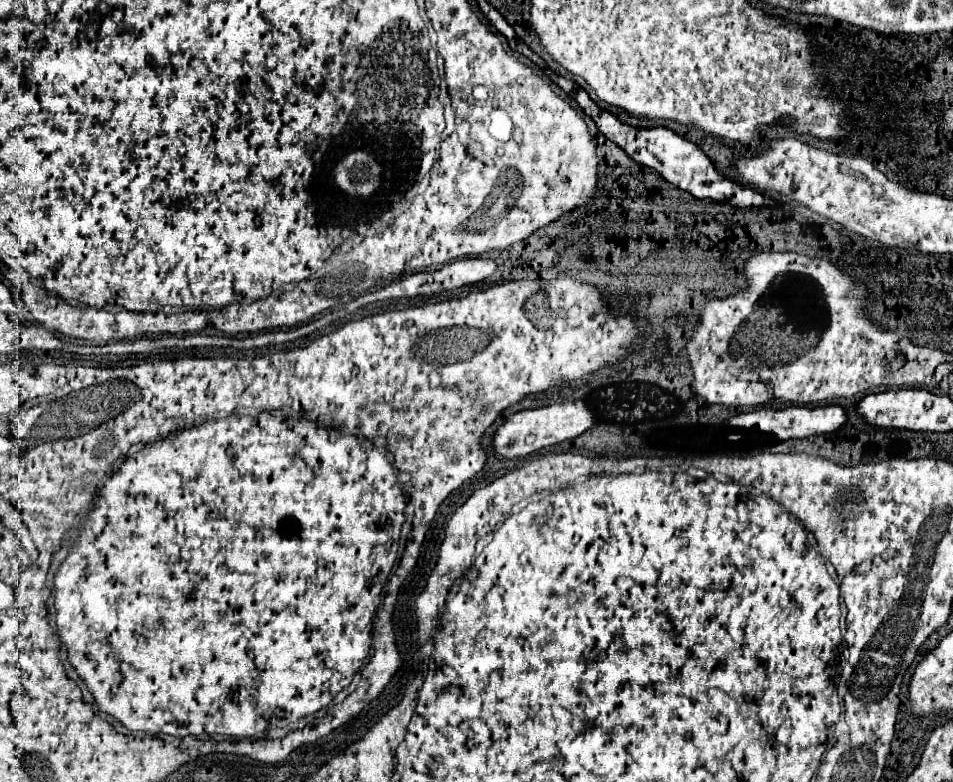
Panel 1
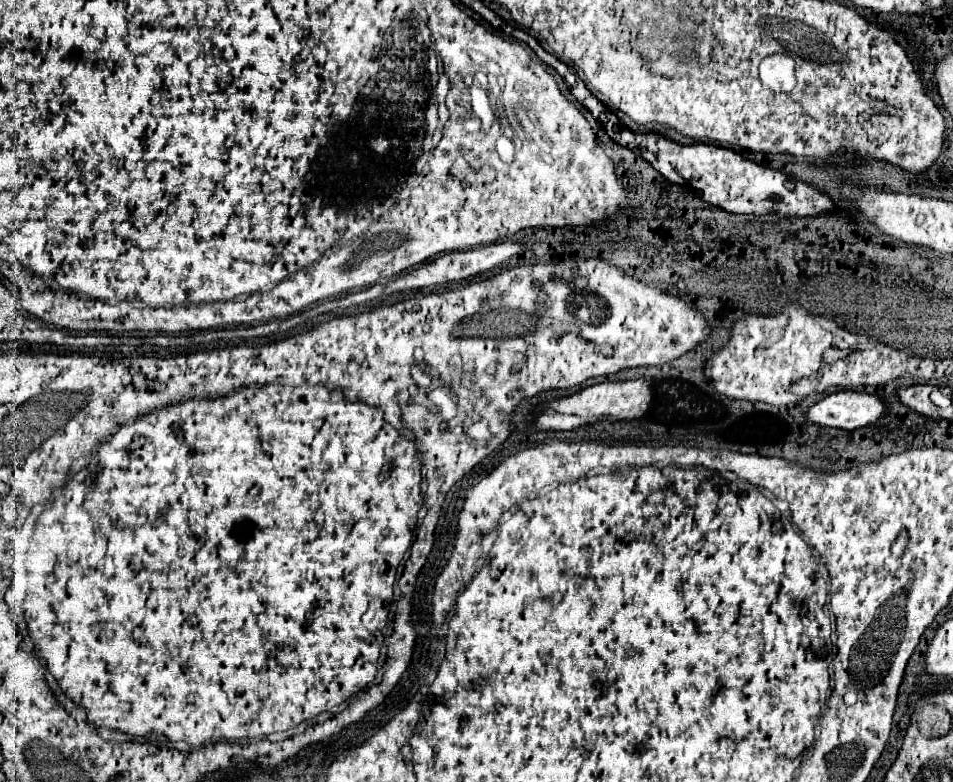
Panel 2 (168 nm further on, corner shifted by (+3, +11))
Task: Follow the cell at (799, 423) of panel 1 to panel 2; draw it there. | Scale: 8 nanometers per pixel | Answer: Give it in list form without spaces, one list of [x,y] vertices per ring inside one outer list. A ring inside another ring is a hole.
[[[841,390],[825,396],[813,404],[805,418],[817,426],[835,426],[843,430],[857,430],[875,424],[885,414],[881,400],[875,394]]]

